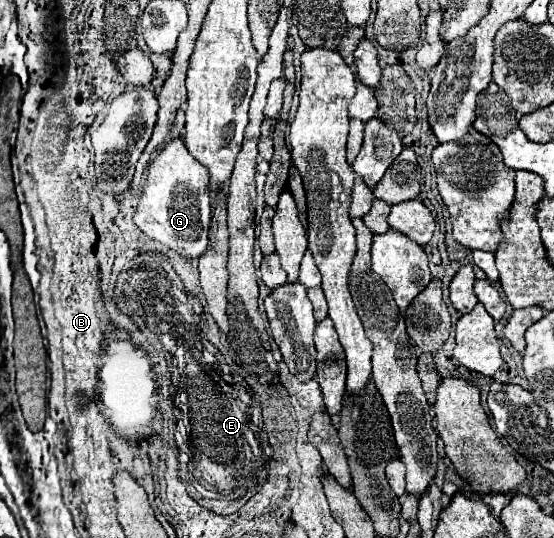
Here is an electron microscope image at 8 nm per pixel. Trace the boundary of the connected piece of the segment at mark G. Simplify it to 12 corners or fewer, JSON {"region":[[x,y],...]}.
{"region":[[181,138],[149,166],[133,218],[185,260],[207,250],[207,168]]}

